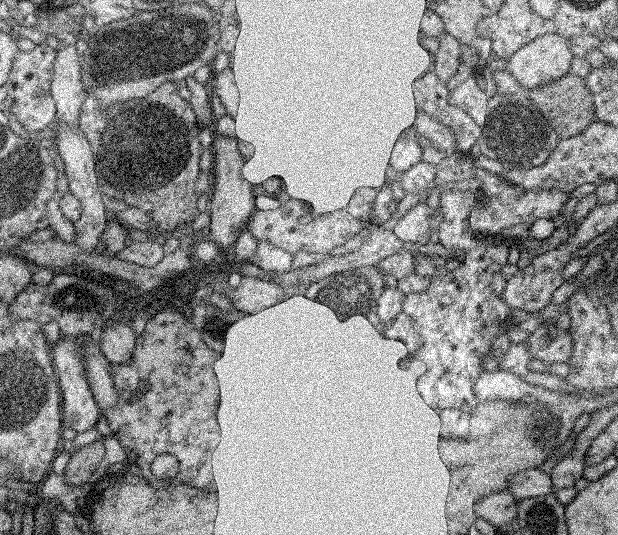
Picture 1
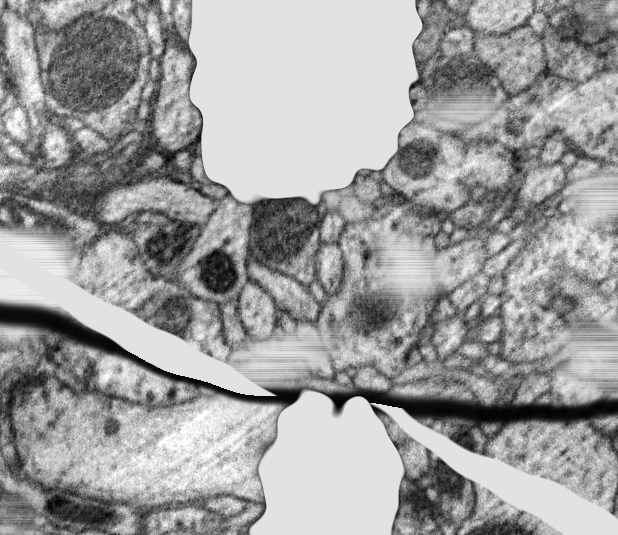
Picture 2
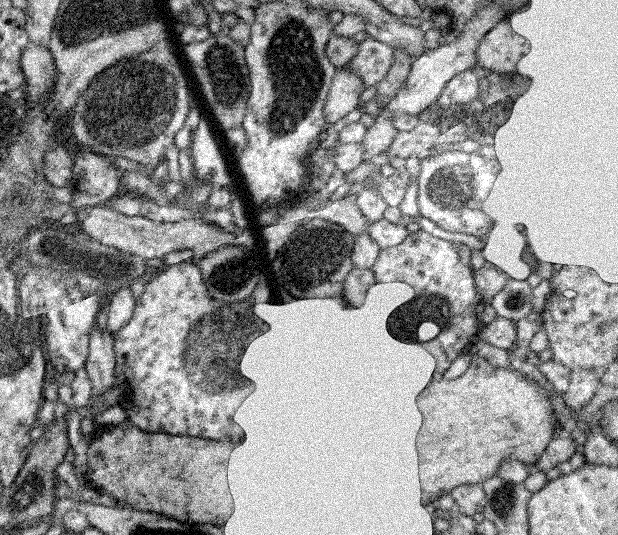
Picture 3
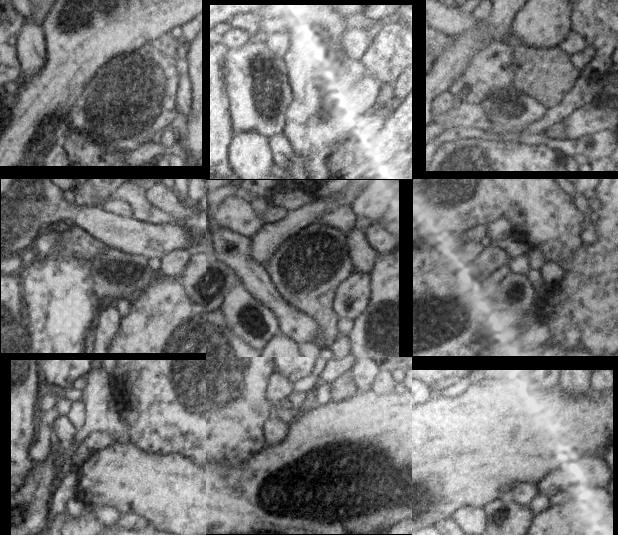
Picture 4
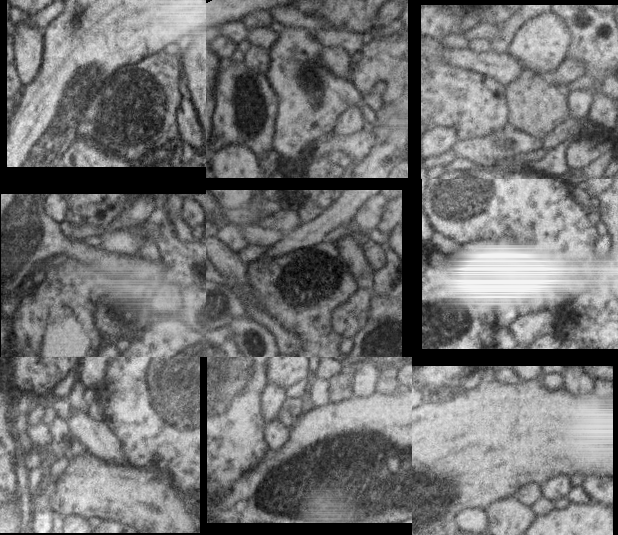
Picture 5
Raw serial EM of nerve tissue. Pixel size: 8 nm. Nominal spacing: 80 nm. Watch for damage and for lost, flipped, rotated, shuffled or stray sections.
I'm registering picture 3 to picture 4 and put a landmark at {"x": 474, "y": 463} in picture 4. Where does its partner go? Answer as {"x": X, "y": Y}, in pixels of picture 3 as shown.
{"x": 477, "y": 441}

